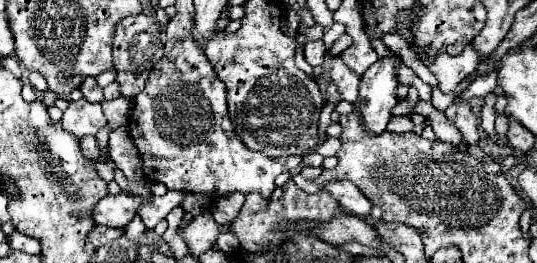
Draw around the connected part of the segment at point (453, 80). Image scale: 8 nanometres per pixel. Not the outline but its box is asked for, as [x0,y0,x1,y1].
[427,44,477,92]

